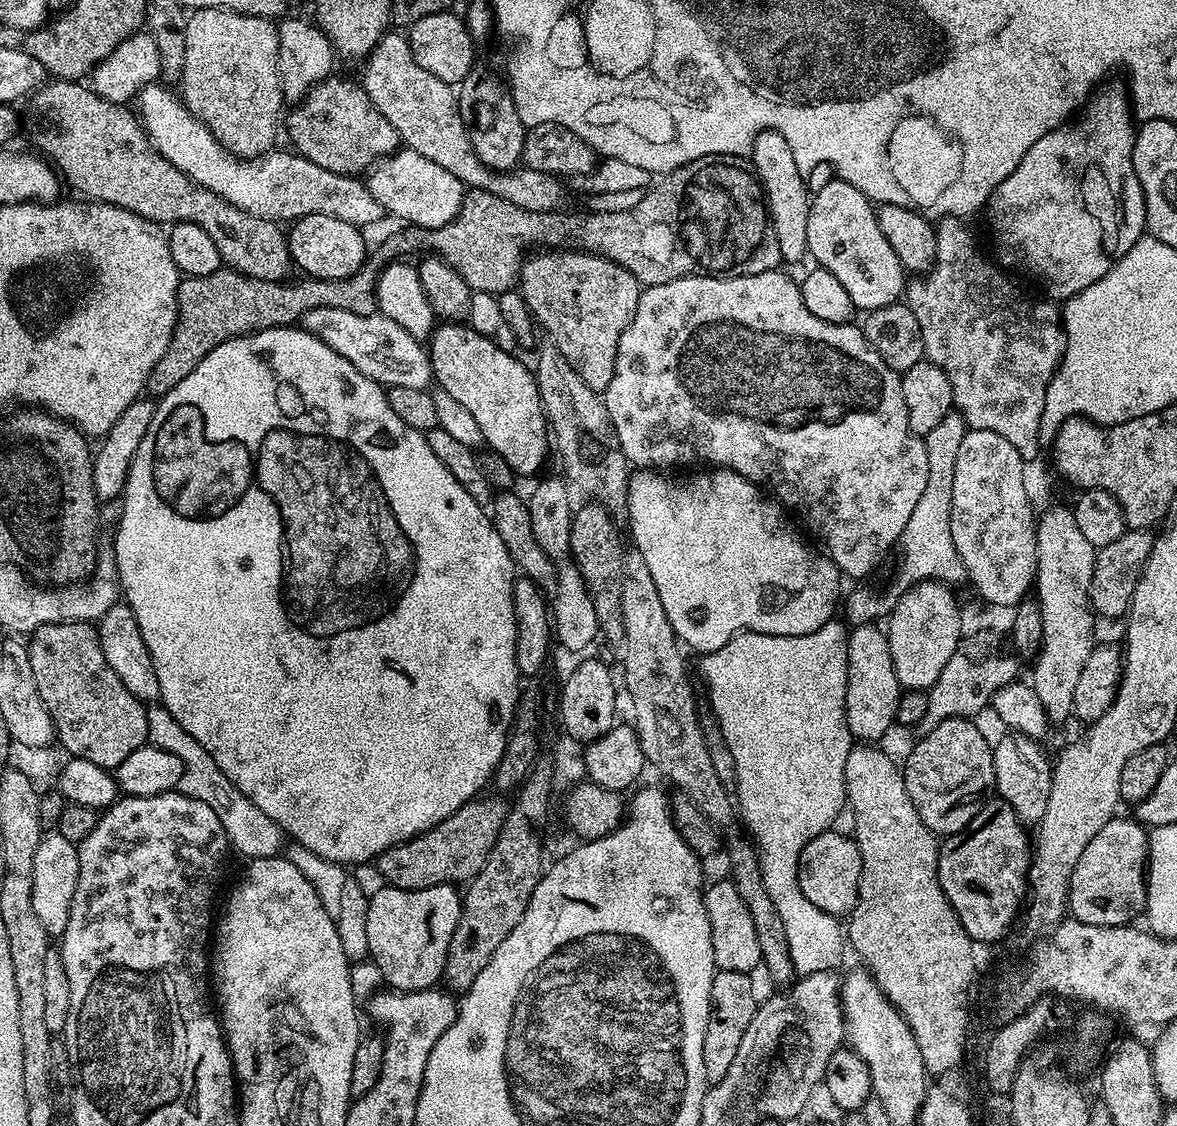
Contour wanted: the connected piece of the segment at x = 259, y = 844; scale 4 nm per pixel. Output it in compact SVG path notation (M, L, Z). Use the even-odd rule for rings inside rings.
M149 703L147 710L148 744L177 755L184 764L178 791L206 802L206 806L210 806L210 810L218 814L218 822L222 822L226 830L229 845L235 851L237 848L242 855L248 856L249 861L277 855L286 843L286 836L276 825L274 818L266 818L266 814L262 814L262 810L258 810L258 806L254 806L254 802L250 802L250 798L246 798L246 794L242 794L242 790L238 790L238 786L234 786L234 782L230 782L230 778L226 778L226 774L218 770L218 762L214 762L208 751L194 737L186 734L182 726L178 726L170 710L166 710L163 704Z

